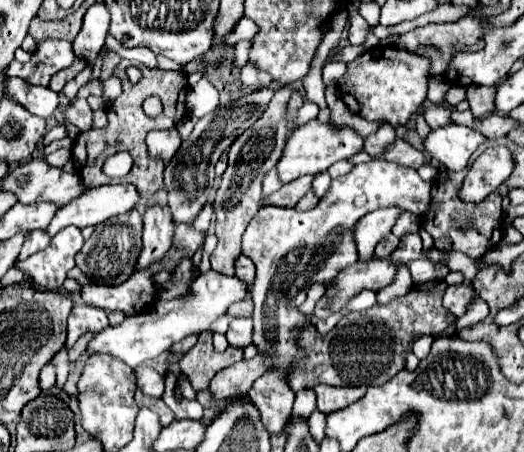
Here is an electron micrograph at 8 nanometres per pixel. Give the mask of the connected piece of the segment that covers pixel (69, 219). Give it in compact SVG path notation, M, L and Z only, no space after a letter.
M100 185L92 187L80 197L74 197L70 203L60 207L46 227L46 233L54 237L68 225L86 227L98 225L114 215L128 213L138 203L138 191L134 185Z

